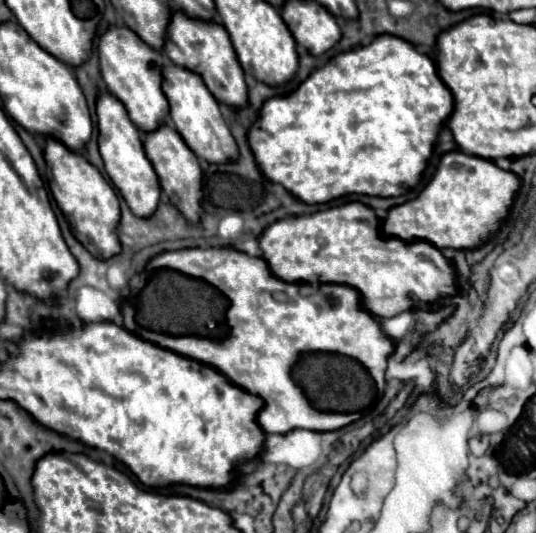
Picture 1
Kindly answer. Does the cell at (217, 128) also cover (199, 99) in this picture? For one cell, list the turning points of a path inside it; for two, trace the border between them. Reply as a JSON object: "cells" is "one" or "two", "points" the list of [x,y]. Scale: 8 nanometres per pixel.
{"cells":"one","points":[[206,113]]}

